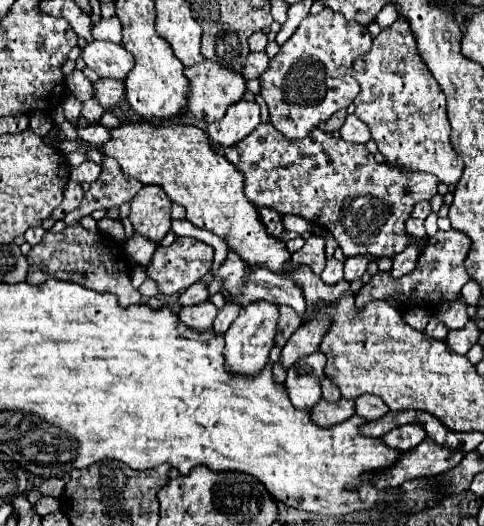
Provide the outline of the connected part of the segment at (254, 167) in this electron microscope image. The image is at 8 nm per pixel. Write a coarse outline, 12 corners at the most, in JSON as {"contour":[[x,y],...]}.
{"contour":[[261,123],[223,155],[255,207],[395,257],[435,175],[313,129]]}

